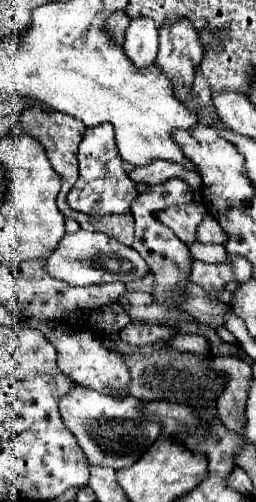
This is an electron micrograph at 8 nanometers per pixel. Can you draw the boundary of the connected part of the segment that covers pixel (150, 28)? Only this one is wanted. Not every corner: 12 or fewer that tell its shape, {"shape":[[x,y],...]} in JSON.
{"shape":[[148,17],[130,21],[124,41],[136,67],[158,51],[158,27]]}

